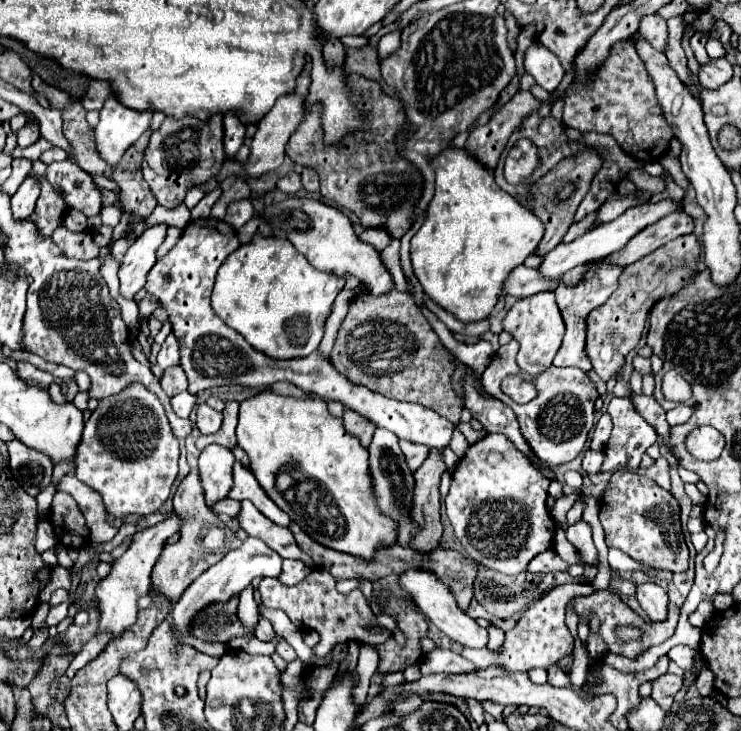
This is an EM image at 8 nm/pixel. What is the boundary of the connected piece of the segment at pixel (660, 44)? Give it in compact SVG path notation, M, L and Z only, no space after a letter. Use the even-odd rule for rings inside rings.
M647 14L641 18L639 34L647 38L657 50L663 50L667 42L667 24L659 14Z

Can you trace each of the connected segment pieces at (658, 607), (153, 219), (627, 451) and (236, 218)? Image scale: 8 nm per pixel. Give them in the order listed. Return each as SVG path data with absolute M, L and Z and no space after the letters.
M655 582L637 584L635 596L651 620L665 620L667 618L667 602L669 600L667 600L667 592L659 584L655 584Z
M181 202L177 208L157 206L145 221L148 226L165 222L165 224L169 224L169 226L177 226L177 228L183 230L183 228L191 222L191 214L189 214L189 208L185 206L185 202Z
M613 398L607 412L611 412L613 418L613 432L603 450L605 462L601 472L617 468L637 470L643 454L657 440L655 430L637 412L637 408L633 408L629 398Z
M235 200L227 208L227 216L229 216L229 224L235 230L239 230L253 216L253 206L251 206L249 200Z

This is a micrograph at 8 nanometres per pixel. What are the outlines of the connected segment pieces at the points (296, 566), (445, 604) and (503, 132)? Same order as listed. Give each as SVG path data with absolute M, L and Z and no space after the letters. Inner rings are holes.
M285 560L283 562L283 572L279 576L279 580L287 586L293 586L297 582L301 582L309 572L313 572L315 566L309 566L309 564L301 564L301 560Z
M411 568L409 572L403 572L401 576L397 576L397 584L415 602L415 606L421 610L421 614L427 620L431 620L441 632L445 632L451 640L457 640L465 648L485 648L487 646L487 630L481 628L473 618L469 618L459 608L459 604L455 602L455 596L449 594L449 588L445 588L445 584L441 584L441 580L437 580L437 576L433 576L433 572Z
M529 90L517 92L503 108L495 112L495 116L485 126L477 126L469 134L465 148L485 166L495 168L511 132L523 122L523 118L539 110L541 104L543 102Z

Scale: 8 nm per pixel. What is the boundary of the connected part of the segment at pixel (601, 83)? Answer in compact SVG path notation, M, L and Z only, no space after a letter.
M633 40L617 42L609 58L597 68L589 86L573 86L565 98L563 124L581 132L601 132L617 140L617 144L639 162L657 162L669 150L673 132L655 98L655 88L643 68L643 60L635 52Z

